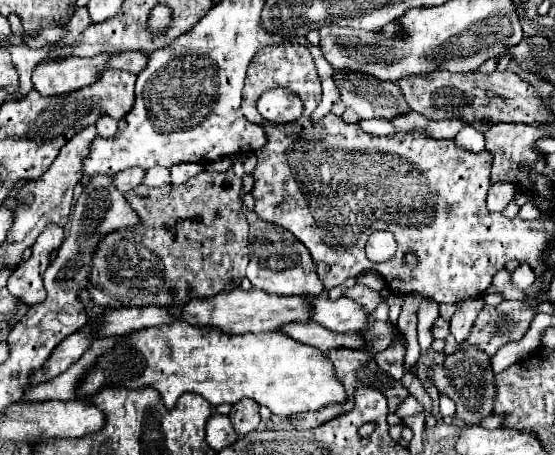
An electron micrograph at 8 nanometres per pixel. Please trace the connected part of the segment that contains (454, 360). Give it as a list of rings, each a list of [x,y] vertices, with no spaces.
[[[468,347],[456,355],[448,355],[444,365],[430,369],[430,379],[440,393],[446,393],[456,403],[456,413],[466,425],[476,425],[482,417],[490,417],[494,405],[494,373],[490,369],[490,357],[478,347]]]

